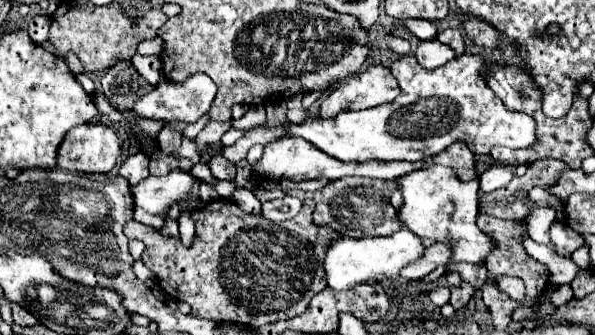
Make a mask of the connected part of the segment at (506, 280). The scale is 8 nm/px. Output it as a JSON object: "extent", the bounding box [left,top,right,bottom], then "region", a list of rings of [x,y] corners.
{"extent":[494,276,526,302],"region":[[[498,276],[496,280],[494,280],[494,284],[502,290],[502,292],[506,292],[512,300],[516,300],[516,302],[522,302],[524,300],[524,294],[526,294],[526,290],[524,290],[524,282],[520,280],[520,278],[510,278],[510,276]]]}

